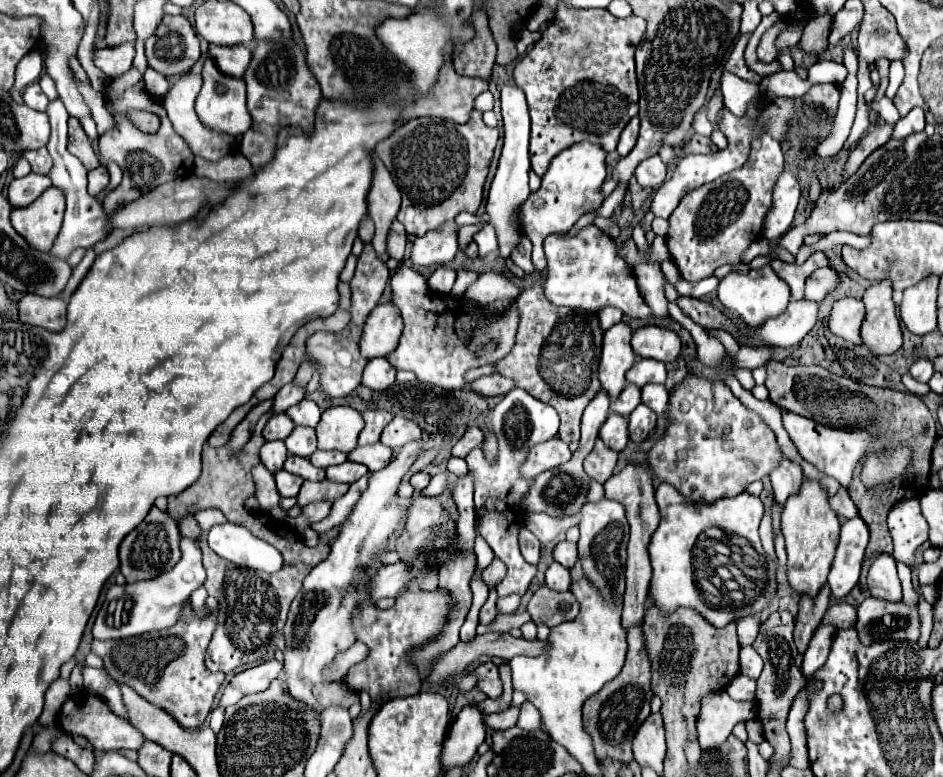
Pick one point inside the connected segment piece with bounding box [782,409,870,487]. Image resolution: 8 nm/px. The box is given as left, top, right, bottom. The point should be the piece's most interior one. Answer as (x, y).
(835, 452)

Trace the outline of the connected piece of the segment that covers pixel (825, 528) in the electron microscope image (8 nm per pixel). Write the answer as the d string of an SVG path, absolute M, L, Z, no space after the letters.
M804 479L802 489L786 501L782 511L782 531L786 537L786 565L790 587L800 595L818 595L818 591L826 583L840 535L838 517L828 505L828 493L818 481Z

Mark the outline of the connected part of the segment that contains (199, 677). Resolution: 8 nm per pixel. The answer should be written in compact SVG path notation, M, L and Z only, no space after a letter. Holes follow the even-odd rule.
M186 601L186 609L182 609L178 625L172 625L170 629L162 631L150 631L146 635L130 639L92 641L92 651L102 657L104 669L112 675L112 679L126 683L150 703L166 709L182 727L196 729L204 723L206 715L210 713L214 695L218 693L224 681L224 675L210 673L204 665L204 651L216 629L216 619L216 609L210 613L210 617L196 617L190 601ZM162 659L172 659L164 667L164 671Z

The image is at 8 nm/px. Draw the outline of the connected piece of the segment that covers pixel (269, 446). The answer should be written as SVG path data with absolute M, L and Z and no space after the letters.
M270 441L270 443L264 443L260 449L260 459L270 473L280 471L286 457L288 457L288 451L286 451L284 441Z

